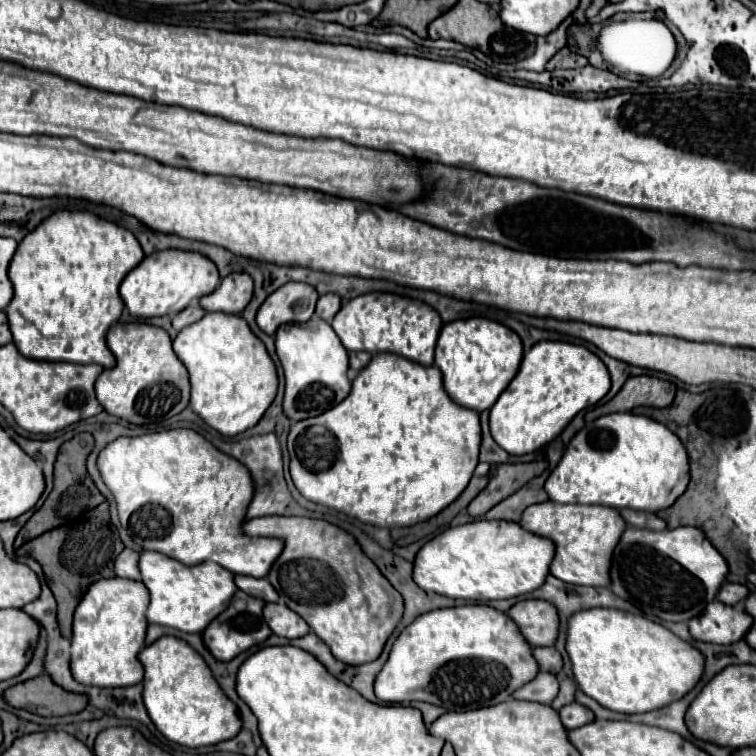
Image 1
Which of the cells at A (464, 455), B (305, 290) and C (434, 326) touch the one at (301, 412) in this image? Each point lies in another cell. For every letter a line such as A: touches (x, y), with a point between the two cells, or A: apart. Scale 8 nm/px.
A: touches (328, 408)
B: touches (292, 323)
C: touches (338, 338)

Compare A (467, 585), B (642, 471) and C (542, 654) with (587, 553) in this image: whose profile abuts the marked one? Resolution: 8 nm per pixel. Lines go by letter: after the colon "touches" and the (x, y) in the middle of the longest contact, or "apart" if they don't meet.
A: touches (541, 536)
B: touches (584, 503)
C: apart

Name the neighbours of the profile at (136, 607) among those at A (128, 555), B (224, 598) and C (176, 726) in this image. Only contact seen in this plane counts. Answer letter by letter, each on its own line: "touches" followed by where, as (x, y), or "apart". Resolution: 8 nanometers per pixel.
A: touches (127, 578)
B: touches (149, 600)
C: touches (141, 663)

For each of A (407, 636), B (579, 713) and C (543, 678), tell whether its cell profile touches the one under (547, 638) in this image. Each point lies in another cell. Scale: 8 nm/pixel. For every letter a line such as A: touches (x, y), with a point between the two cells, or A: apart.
A: touches (519, 630)
B: apart
C: apart

